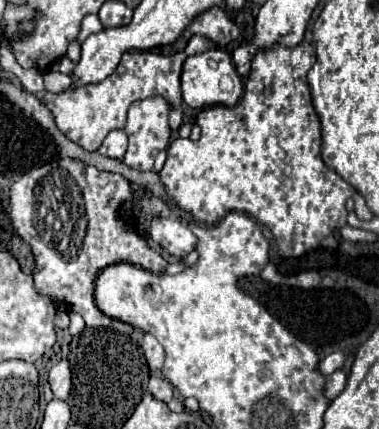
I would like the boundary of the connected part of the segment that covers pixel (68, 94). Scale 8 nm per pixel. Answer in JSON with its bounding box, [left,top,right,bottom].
[45,36,213,152]

